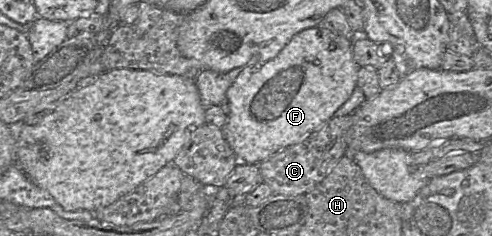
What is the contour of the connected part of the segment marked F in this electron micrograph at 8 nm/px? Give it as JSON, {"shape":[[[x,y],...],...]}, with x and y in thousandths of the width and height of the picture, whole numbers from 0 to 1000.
{"shape":[[[648,110],[624,119],[598,148],[559,246],[535,271],[514,271],[510,280],[502,275],[494,284],[492,301],[486,309],[474,356],[463,373],[459,390],[459,453],[465,458],[465,479],[459,525],[451,542],[457,593],[482,661],[482,695],[496,691],[506,699],[524,699],[571,631],[618,597],[626,576],[630,576],[638,555],[652,542],[679,492],[679,479],[697,436],[707,424],[722,369],[726,364],[728,301],[732,280],[722,263],[715,220],[715,178],[726,161],[724,148],[726,144],[720,136],[713,174],[699,153],[687,148],[667,123],[652,119]]]}

